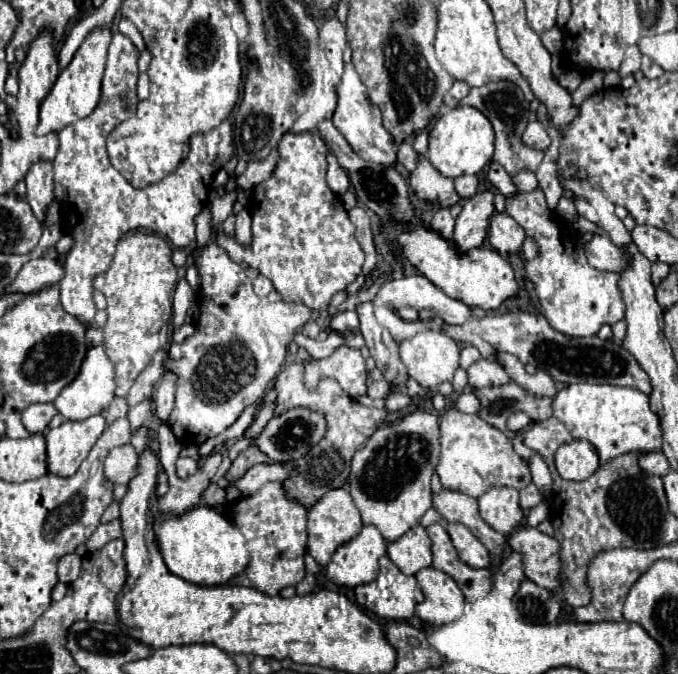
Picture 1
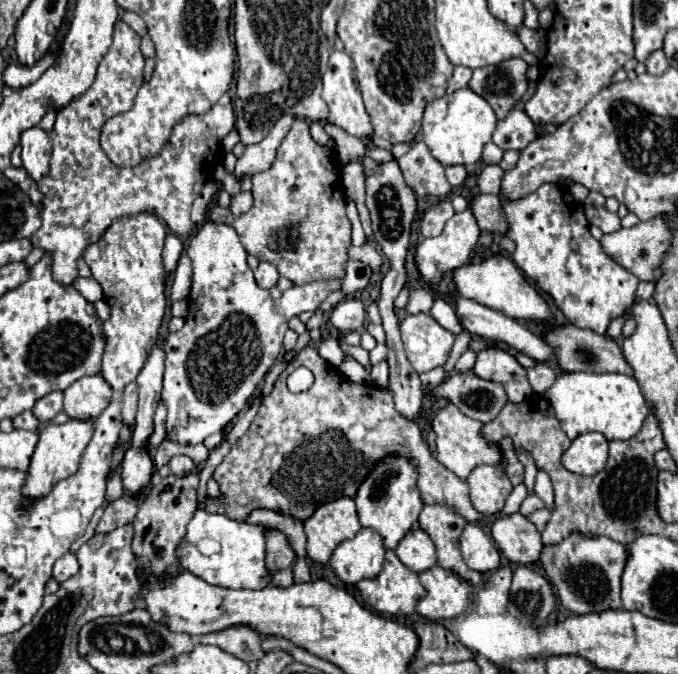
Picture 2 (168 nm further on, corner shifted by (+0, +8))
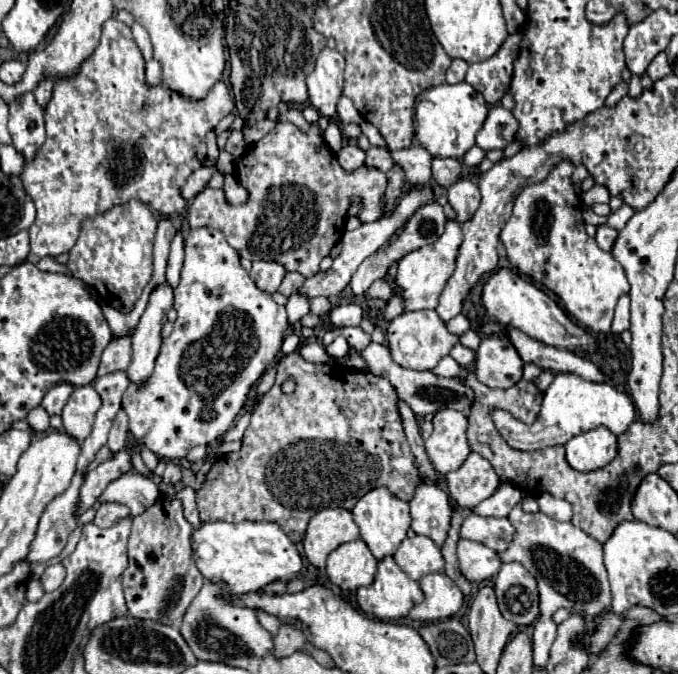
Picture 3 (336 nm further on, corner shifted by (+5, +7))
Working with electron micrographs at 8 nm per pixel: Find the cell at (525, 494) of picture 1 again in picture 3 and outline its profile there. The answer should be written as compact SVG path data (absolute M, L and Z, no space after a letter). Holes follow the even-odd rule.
M502 483L494 495L490 495L488 499L484 499L482 503L478 503L472 513L482 515L482 517L508 517L508 513L514 509L514 505L518 505L522 499L522 493L508 483Z

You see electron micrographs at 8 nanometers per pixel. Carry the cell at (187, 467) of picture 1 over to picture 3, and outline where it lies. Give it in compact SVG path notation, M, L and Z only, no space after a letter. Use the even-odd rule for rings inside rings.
M168 463L166 465L166 471L164 471L164 475L162 475L162 481L166 483L166 485L178 485L180 483L180 479L182 479L182 473L180 473L180 467L176 465L176 463Z

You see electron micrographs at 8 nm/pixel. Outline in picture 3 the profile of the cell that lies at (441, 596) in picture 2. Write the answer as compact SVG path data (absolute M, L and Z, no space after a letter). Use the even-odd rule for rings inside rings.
M430 573L422 577L420 589L424 591L424 603L410 609L410 619L420 623L434 623L456 615L464 603L462 591L444 573Z

